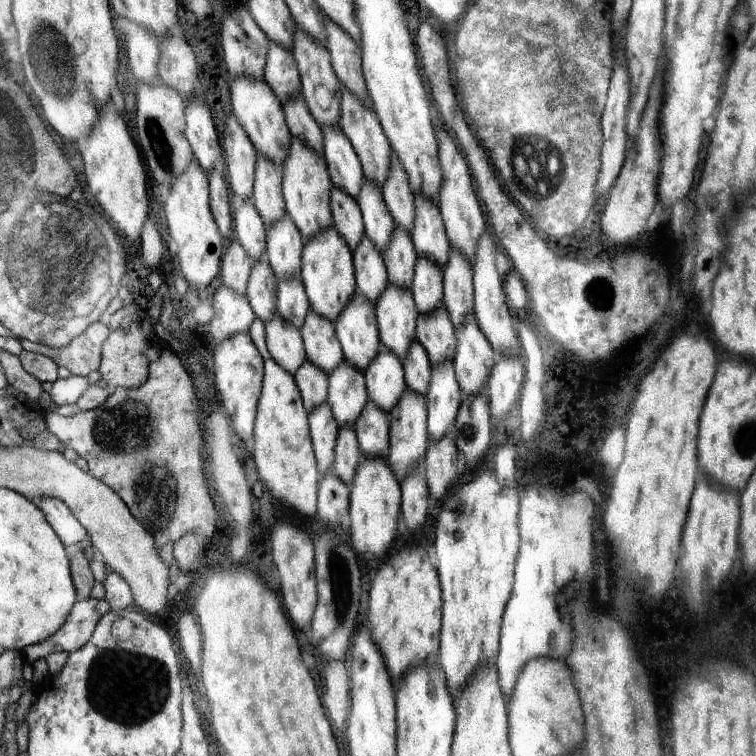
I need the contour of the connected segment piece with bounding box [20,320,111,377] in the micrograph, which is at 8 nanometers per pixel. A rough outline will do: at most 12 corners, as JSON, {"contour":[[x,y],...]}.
{"contour":[[98,320],[66,348],[20,339],[23,350],[46,355],[72,375],[99,370],[110,333]]}

